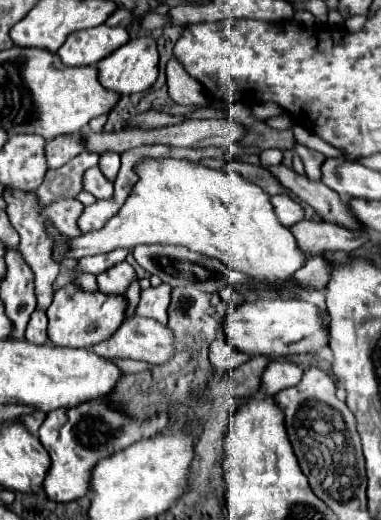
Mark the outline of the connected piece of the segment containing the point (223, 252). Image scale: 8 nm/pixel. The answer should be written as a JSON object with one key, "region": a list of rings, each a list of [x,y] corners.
{"region":[[[143,158],[135,164],[135,174],[139,180],[133,184],[131,194],[121,210],[105,224],[105,228],[71,240],[71,258],[105,254],[115,248],[133,250],[139,244],[179,244],[195,252],[209,254],[211,258],[217,258],[235,270],[267,280],[271,286],[289,280],[293,272],[307,260],[307,256],[297,248],[293,234],[277,220],[269,200],[271,196],[251,178],[233,170],[215,170],[199,162],[179,158]]]}

